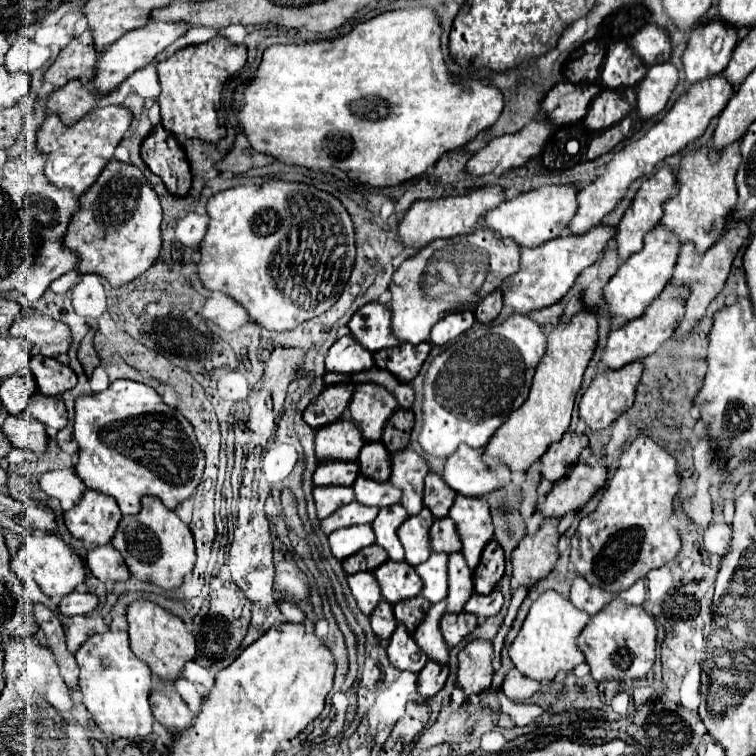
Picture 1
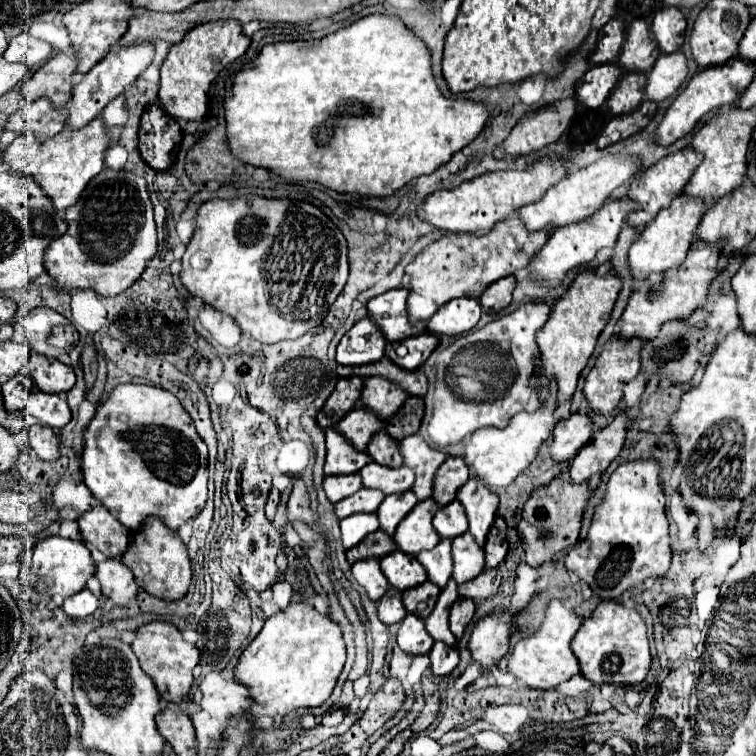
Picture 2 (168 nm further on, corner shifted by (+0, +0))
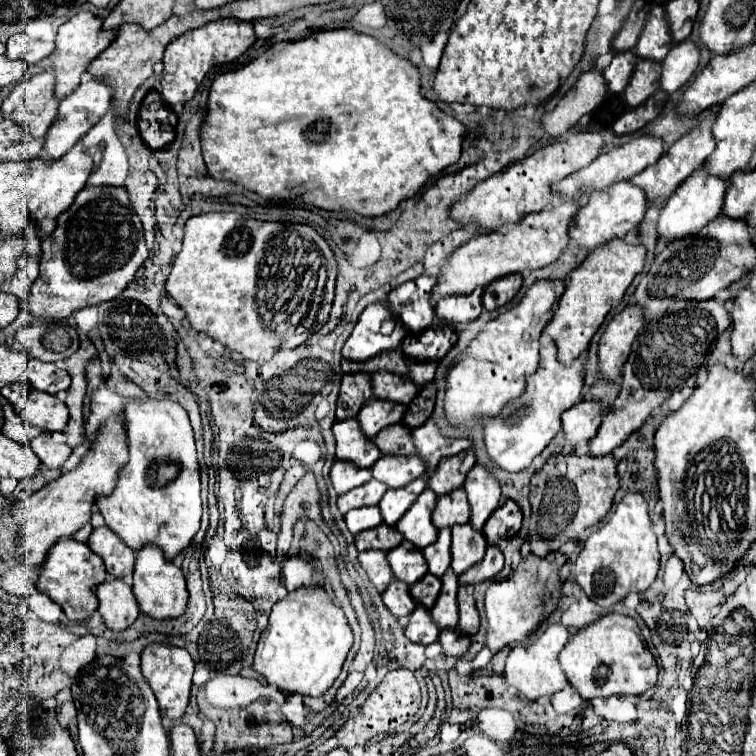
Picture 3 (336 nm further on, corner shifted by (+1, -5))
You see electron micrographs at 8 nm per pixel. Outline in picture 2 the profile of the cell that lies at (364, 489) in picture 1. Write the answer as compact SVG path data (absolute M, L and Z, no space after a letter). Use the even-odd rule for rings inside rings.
M369 462L359 474L363 478L365 488L381 490L387 496L389 494L403 494L403 492L411 490L411 486L415 482L415 474L407 466L401 466L397 470L385 470L383 466Z

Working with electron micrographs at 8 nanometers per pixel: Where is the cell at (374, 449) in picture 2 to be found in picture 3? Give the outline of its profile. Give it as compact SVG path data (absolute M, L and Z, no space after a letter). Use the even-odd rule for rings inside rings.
M404 423L386 427L374 437L374 441L384 455L416 455L412 433Z

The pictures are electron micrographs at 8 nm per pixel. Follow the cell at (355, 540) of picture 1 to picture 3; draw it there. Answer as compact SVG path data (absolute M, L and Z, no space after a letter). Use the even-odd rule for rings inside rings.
M378 505L352 509L352 511L348 511L344 517L346 517L346 525L348 525L348 529L350 529L352 533L360 533L360 531L378 527L378 525L382 523L382 515L380 515Z

